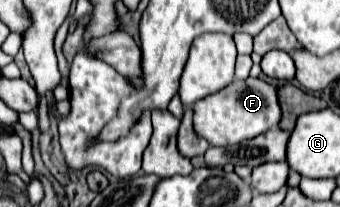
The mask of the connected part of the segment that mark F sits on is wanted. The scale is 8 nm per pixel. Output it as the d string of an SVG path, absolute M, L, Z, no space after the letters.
M260 78L234 80L226 88L208 98L202 98L194 104L194 132L200 138L206 138L212 146L230 146L242 140L250 140L266 130L272 130L280 122L280 106L276 96L276 86L266 84Z

